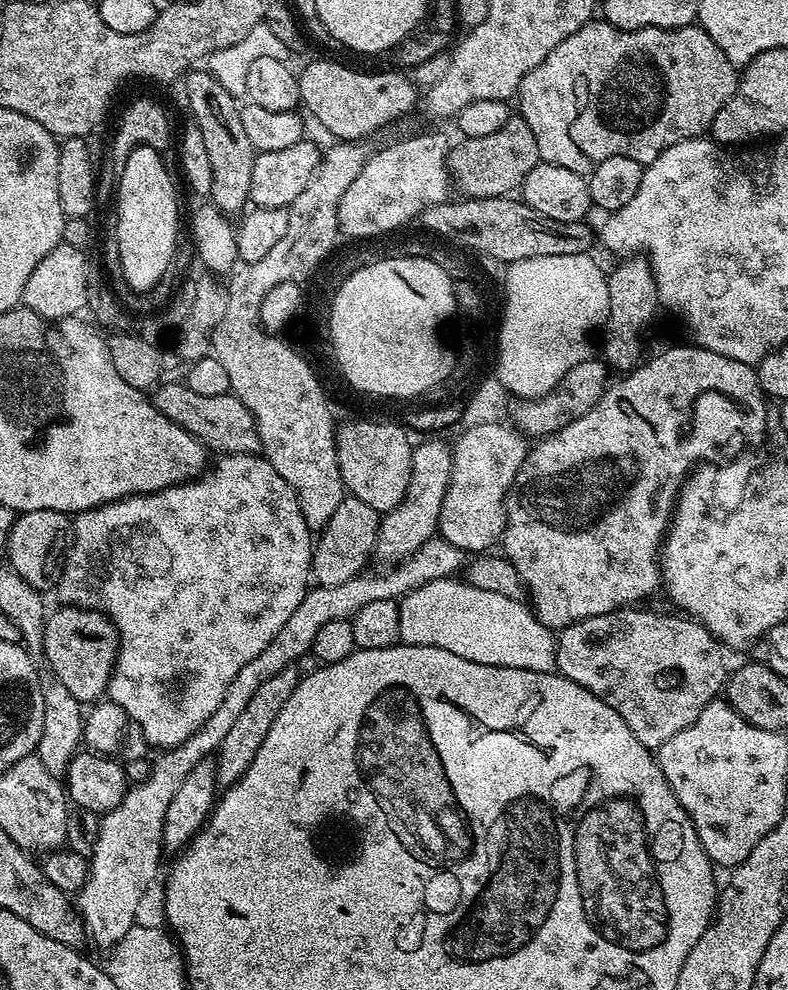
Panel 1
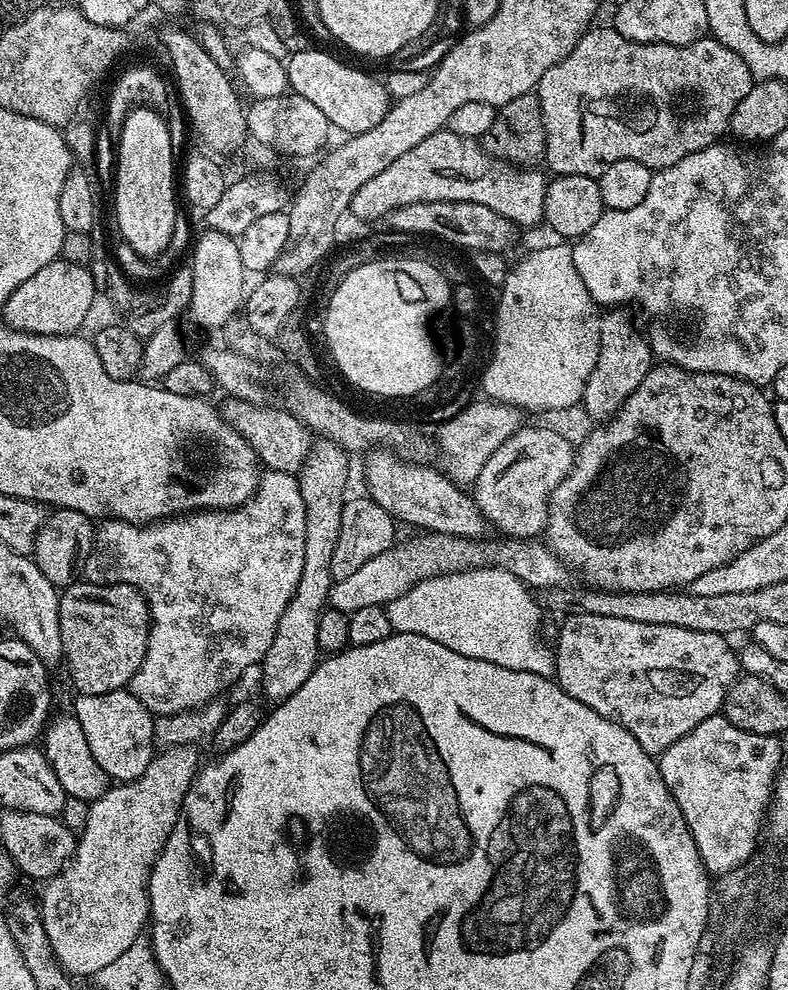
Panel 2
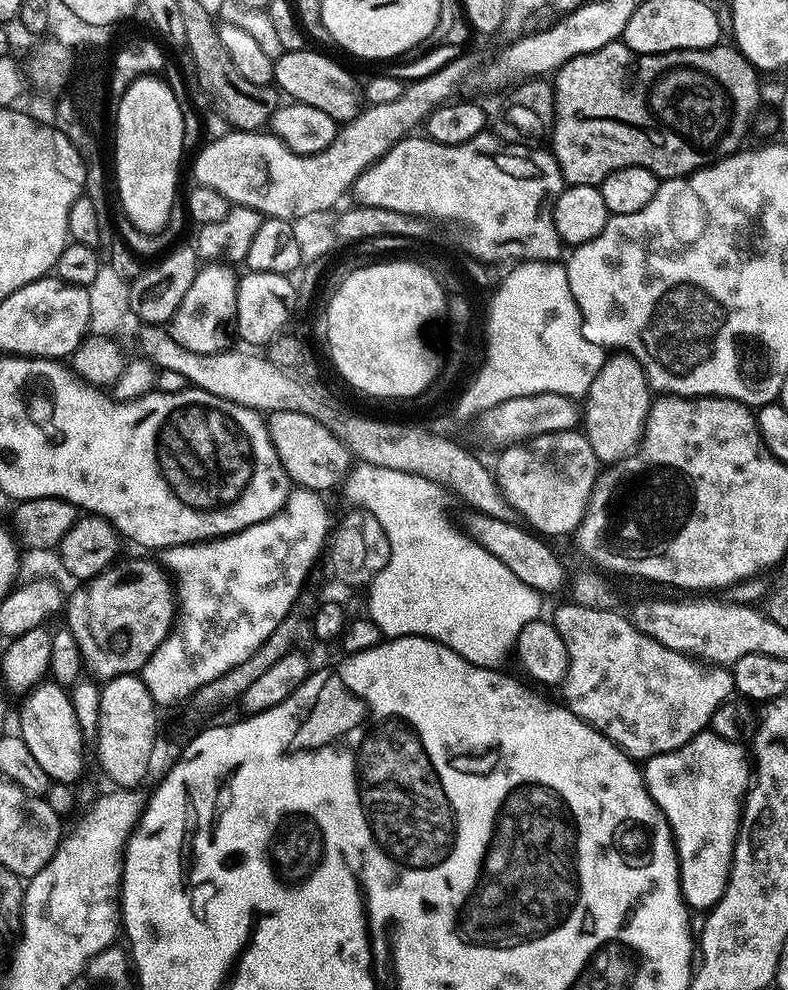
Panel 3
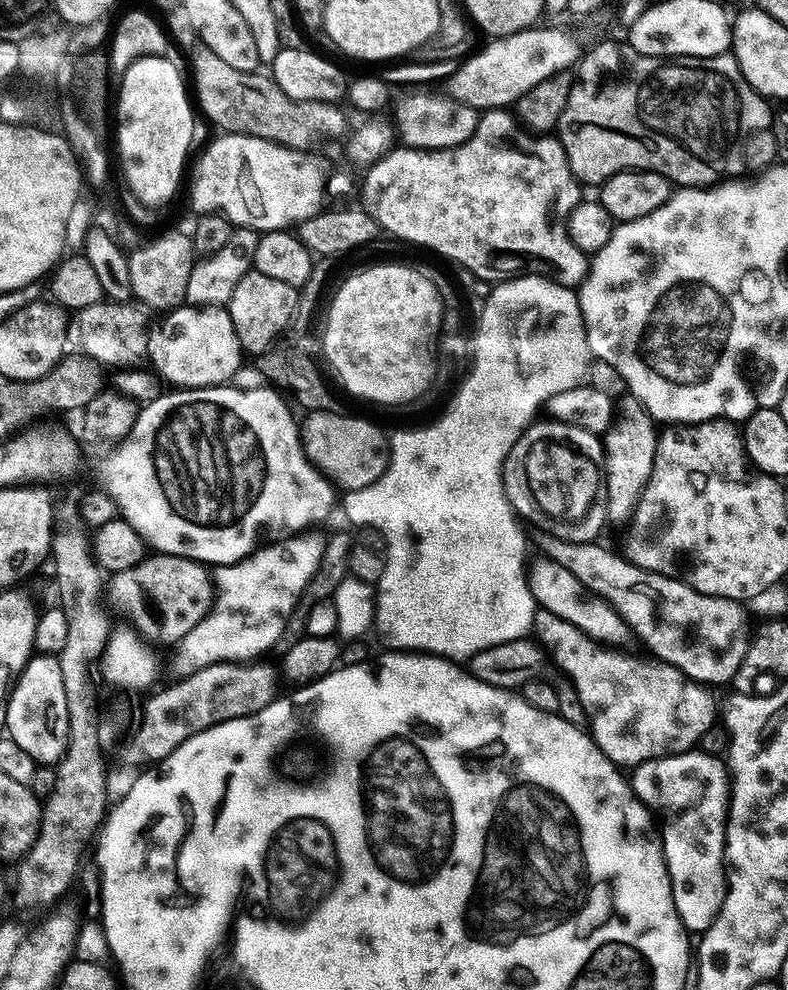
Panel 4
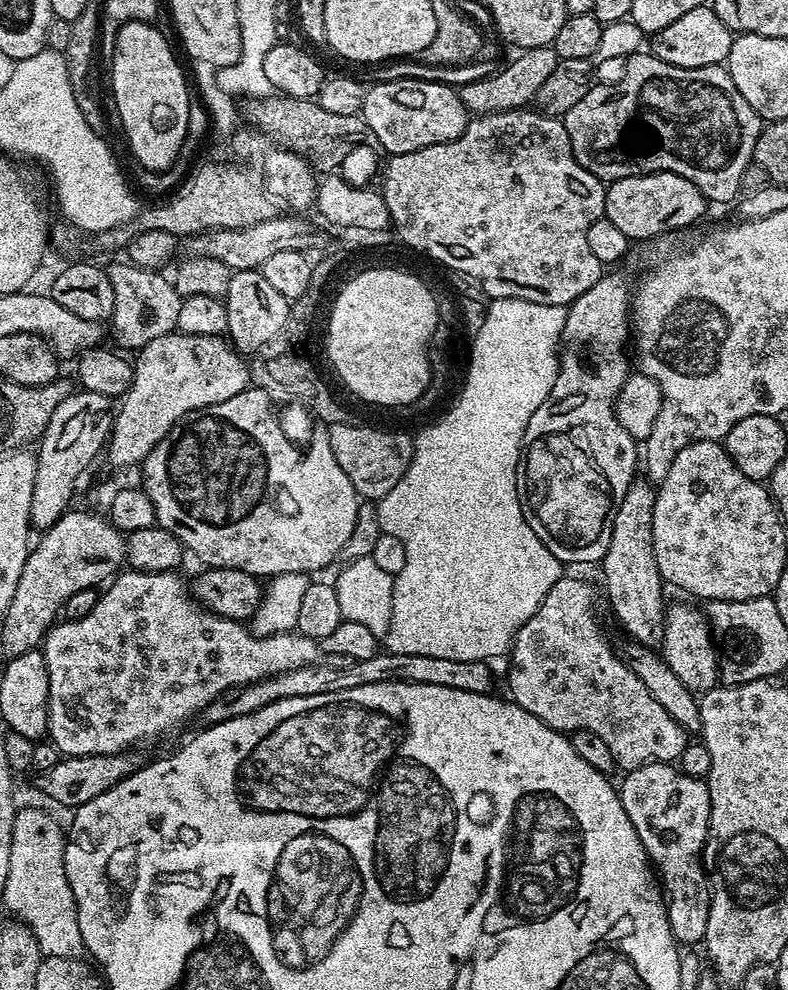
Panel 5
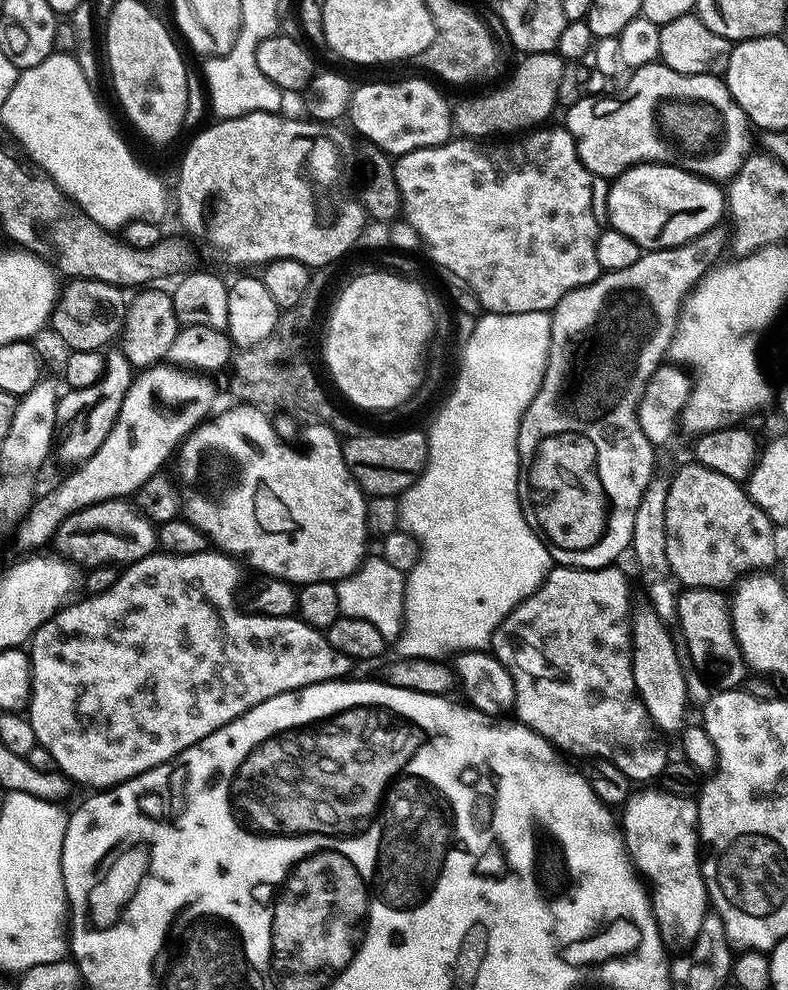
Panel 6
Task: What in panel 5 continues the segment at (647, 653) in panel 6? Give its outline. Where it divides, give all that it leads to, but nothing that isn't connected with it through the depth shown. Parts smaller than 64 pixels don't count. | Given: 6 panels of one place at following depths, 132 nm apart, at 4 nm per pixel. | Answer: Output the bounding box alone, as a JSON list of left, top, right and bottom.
[602,479,666,646]

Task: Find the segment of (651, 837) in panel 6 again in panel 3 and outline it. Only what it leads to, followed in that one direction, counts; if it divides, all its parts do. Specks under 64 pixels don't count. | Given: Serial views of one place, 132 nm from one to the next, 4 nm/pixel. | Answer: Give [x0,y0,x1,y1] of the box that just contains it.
[642,730,750,910]

